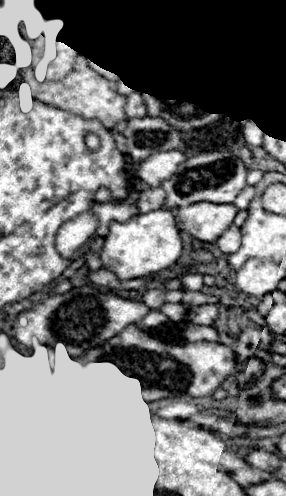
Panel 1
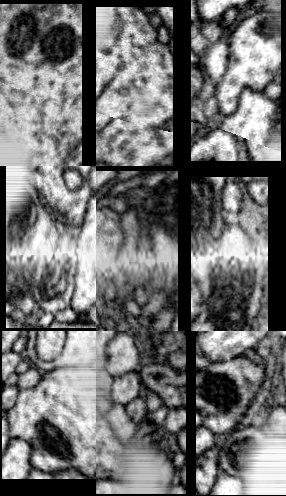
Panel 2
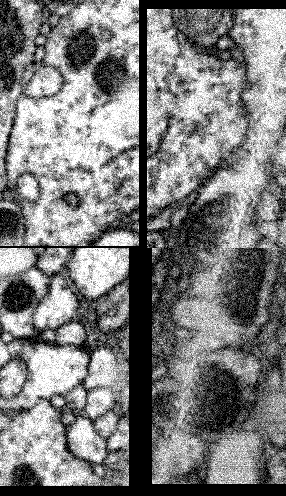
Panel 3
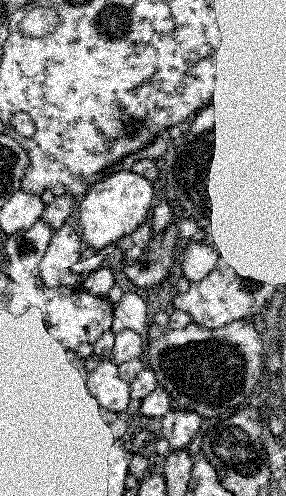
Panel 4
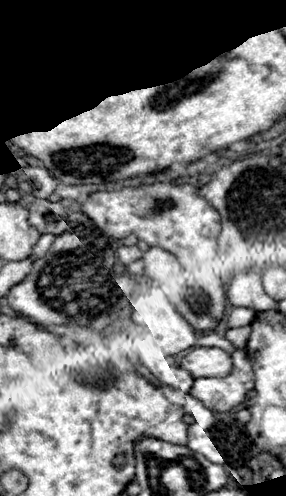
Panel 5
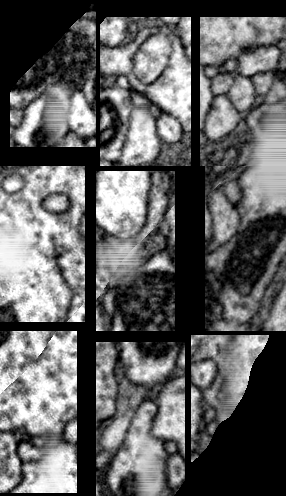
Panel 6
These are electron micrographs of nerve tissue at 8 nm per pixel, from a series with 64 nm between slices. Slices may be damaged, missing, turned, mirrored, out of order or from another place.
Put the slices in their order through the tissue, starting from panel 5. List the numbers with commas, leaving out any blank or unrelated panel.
5, 4, 3, 6, 2, 1

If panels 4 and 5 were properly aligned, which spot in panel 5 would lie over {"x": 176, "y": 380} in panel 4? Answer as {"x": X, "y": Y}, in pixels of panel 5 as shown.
{"x": 282, "y": 233}

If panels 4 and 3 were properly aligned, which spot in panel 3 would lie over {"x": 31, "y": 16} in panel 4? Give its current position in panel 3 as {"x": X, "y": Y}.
{"x": 39, "y": 74}

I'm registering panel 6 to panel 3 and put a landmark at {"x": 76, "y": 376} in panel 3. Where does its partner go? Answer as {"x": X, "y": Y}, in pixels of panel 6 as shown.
{"x": 206, "y": 100}

